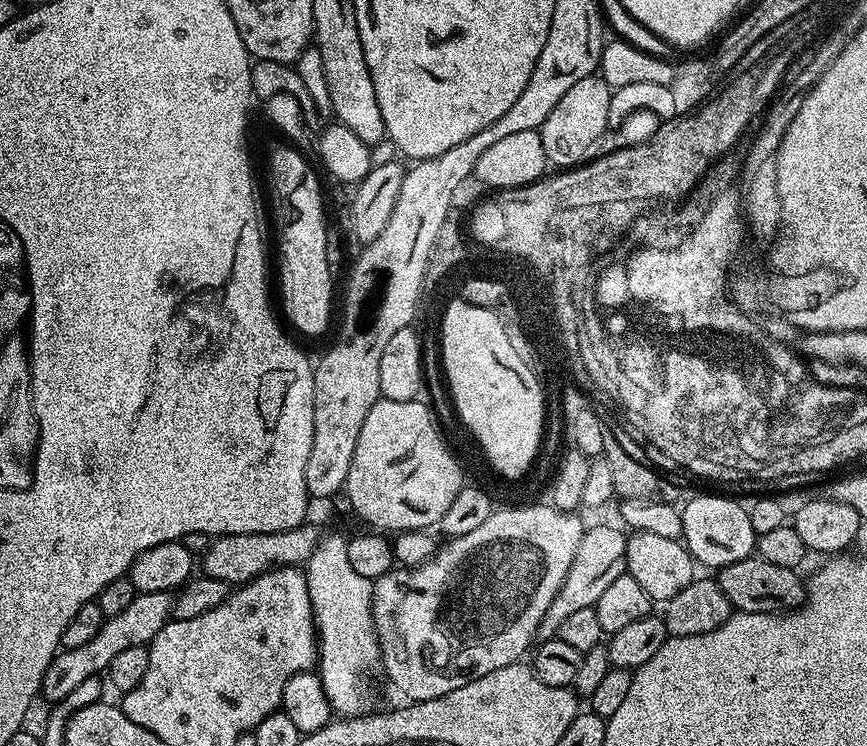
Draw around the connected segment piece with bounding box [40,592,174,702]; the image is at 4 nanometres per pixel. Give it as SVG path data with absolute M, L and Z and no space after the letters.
M141 592L136 595L134 602L122 610L122 614L114 614L105 619L102 630L86 642L86 646L66 648L57 652L50 662L40 687L43 699L55 702L66 698L72 690L77 689L86 678L107 673L110 662L114 662L117 654L123 654L130 646L147 646L166 626L172 614L173 593L170 592Z

